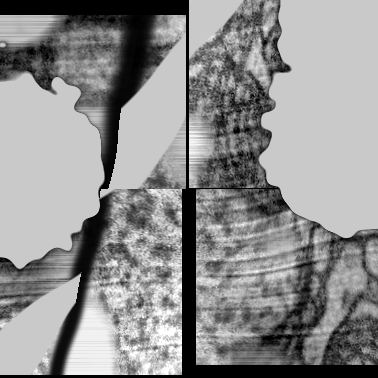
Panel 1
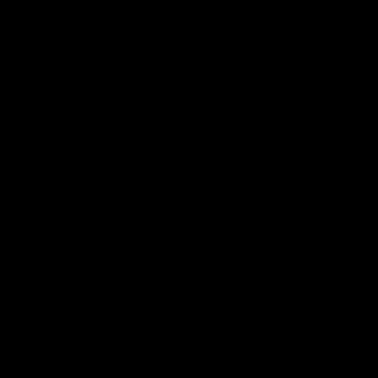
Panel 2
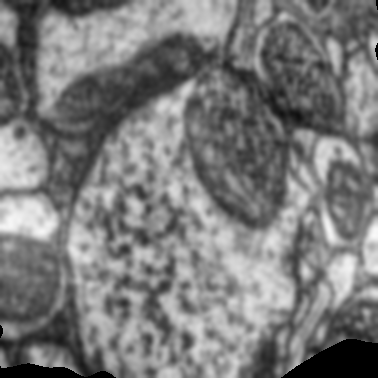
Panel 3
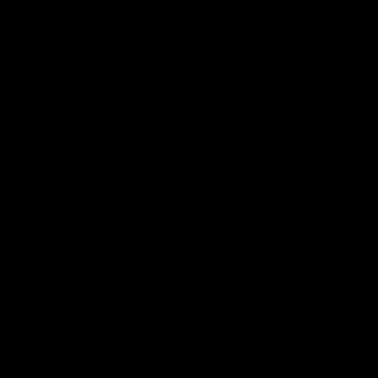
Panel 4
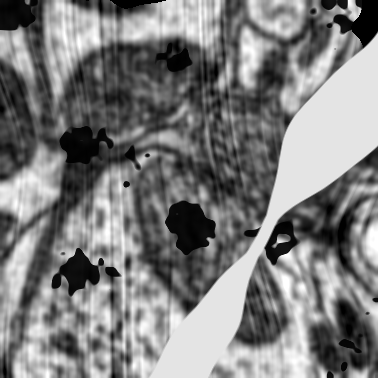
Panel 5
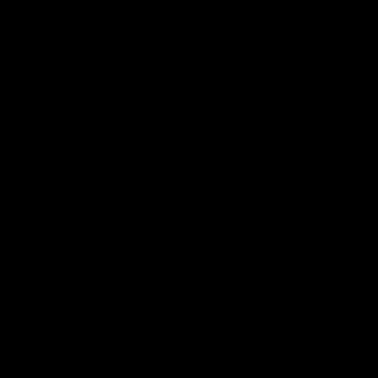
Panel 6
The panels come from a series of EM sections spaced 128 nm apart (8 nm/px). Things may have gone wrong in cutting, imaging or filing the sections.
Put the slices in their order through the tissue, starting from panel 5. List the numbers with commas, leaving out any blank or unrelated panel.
5, 3, 1

